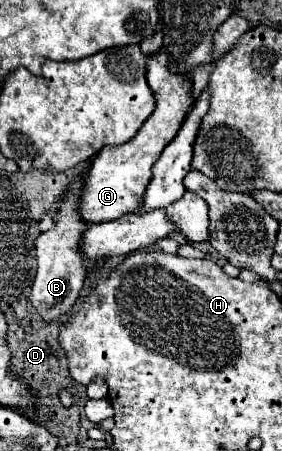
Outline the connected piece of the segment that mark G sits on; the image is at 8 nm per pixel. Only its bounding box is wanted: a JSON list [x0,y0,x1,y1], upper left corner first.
[81,49,193,225]

